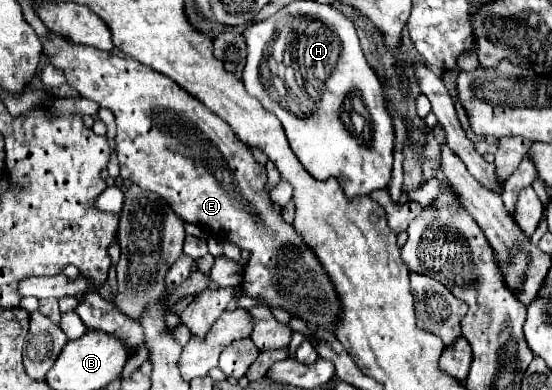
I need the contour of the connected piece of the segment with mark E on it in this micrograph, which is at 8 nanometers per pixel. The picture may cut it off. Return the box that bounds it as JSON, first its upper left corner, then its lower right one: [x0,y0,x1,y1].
[43,33,339,331]

